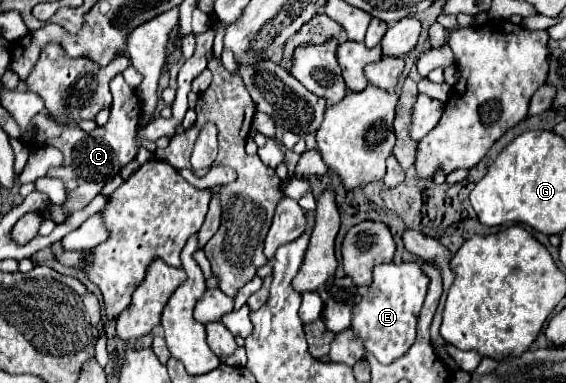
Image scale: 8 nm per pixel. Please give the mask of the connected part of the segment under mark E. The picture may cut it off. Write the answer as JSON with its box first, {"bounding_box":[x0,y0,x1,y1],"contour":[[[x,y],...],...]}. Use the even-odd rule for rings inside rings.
{"bounding_box":[352,262,428,364],"contour":[[[402,262],[402,264],[380,264],[372,270],[372,284],[368,294],[352,308],[352,330],[354,336],[364,344],[364,358],[372,354],[378,362],[388,364],[404,356],[416,338],[416,318],[420,314],[428,278],[420,270],[420,264]]]}

